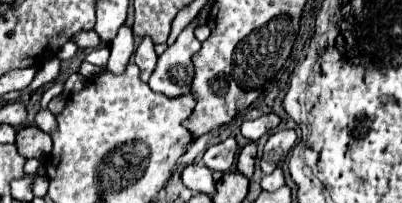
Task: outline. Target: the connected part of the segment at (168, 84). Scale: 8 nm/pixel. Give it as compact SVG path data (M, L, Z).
M190 24L182 30L178 40L166 48L164 54L158 56L158 66L152 74L154 92L164 94L168 98L178 98L188 94L194 78L192 54L200 50L200 42L194 36L196 24Z

